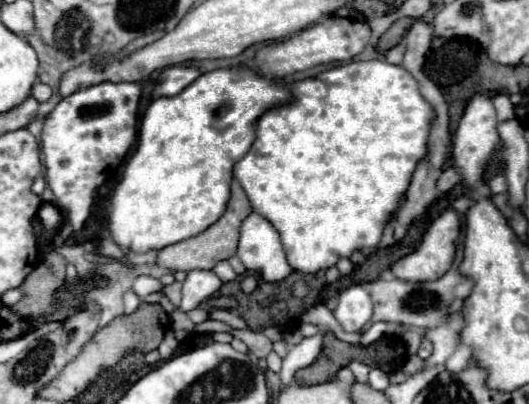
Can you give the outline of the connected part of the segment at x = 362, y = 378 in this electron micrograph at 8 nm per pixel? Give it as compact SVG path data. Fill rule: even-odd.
M352 361L348 367L350 367L350 371L354 373L354 377L356 377L358 383L366 383L366 381L368 381L368 371L370 371L368 365L364 365L364 363L360 363L360 361Z

